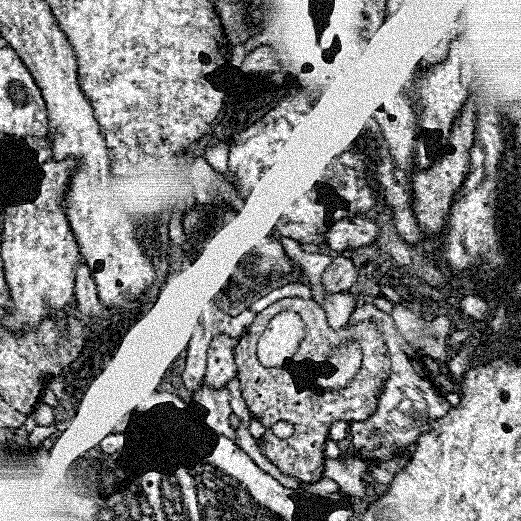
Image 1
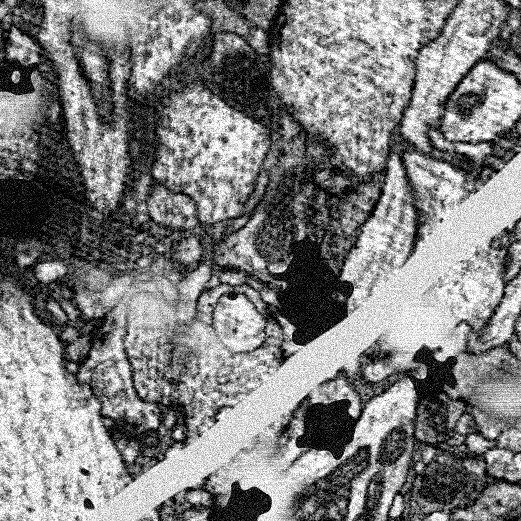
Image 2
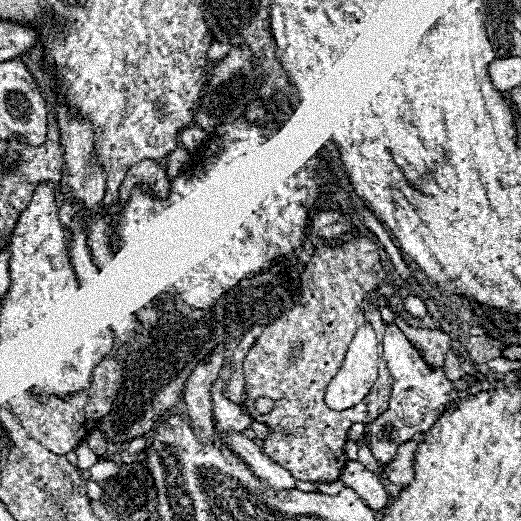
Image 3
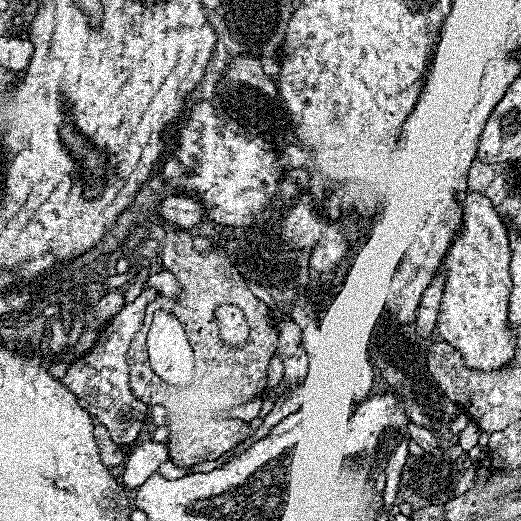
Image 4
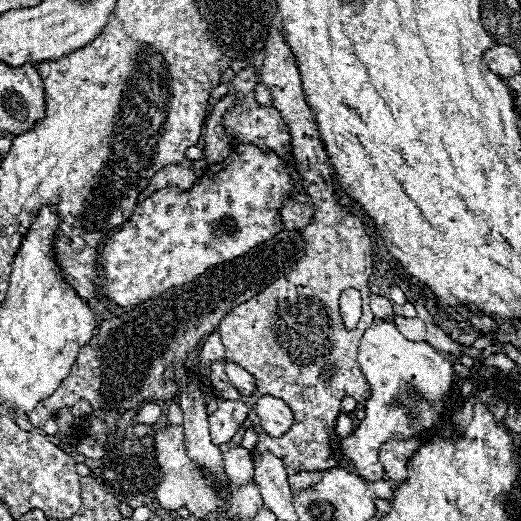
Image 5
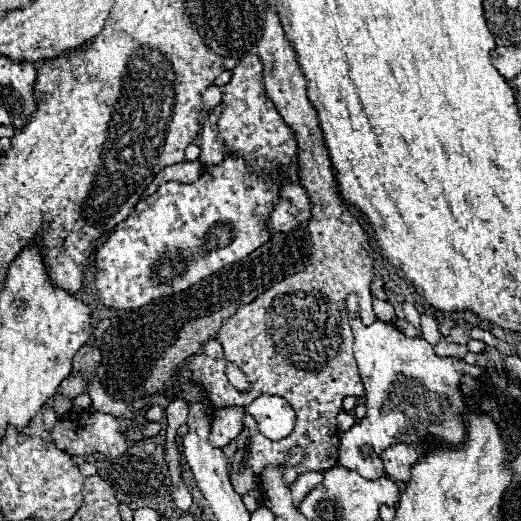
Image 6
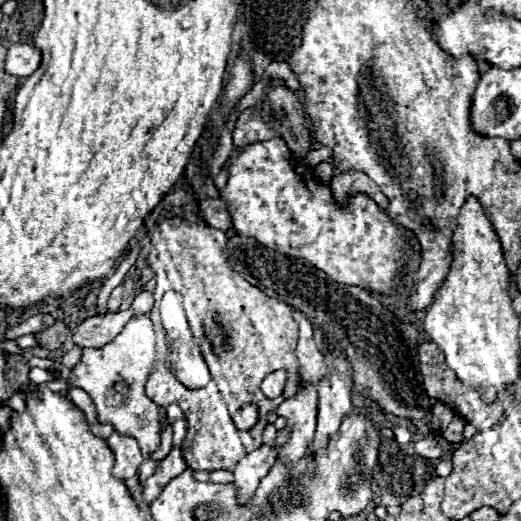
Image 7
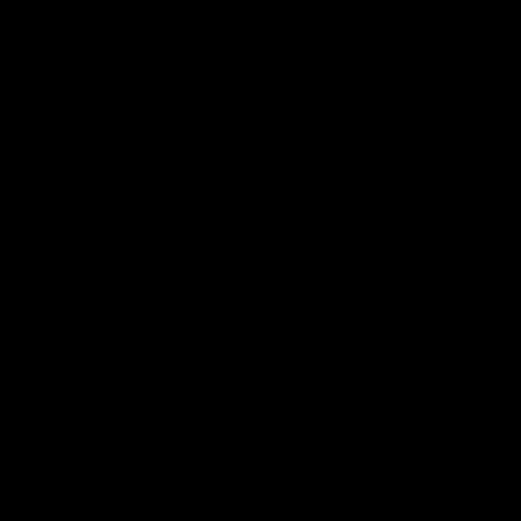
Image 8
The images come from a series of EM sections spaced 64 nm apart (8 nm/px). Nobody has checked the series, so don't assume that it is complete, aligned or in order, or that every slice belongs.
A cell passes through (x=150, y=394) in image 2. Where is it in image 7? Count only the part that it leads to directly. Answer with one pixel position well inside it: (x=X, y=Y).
(x=242, y=335)

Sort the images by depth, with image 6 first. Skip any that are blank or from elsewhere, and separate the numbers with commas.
6, 5, 7, 3, 4, 1, 2

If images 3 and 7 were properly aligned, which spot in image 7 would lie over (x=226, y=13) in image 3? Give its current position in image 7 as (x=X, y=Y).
(x=275, y=35)

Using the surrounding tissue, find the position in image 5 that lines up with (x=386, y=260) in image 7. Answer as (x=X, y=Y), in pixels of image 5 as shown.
(x=134, y=260)

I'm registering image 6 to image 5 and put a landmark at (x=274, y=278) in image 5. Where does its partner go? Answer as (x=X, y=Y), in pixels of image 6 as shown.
(x=274, y=278)

